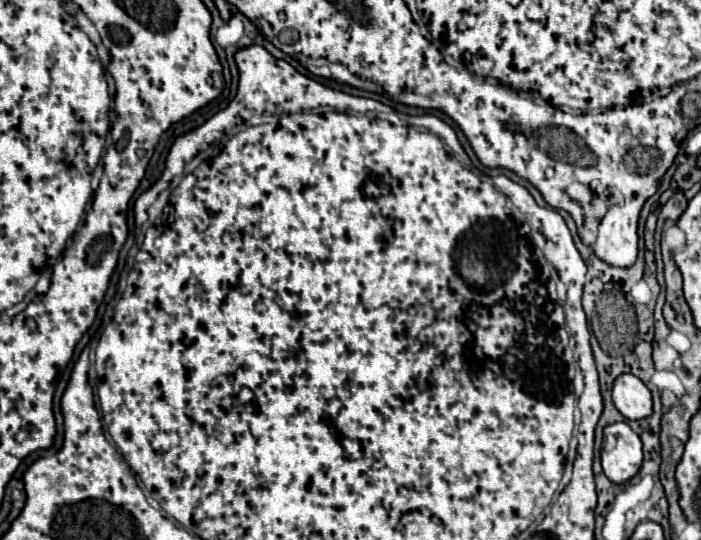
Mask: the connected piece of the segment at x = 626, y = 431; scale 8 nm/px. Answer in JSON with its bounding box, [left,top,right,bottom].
[601,421,643,485]

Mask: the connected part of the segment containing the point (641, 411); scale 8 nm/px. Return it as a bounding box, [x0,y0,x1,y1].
[613,373,651,419]

